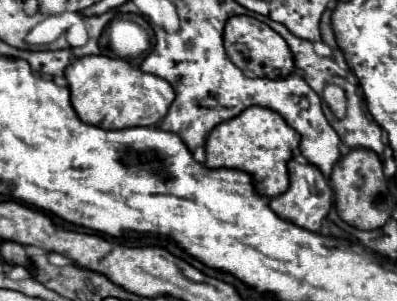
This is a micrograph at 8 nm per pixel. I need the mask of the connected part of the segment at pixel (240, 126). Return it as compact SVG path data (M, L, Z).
M251 106L237 118L215 126L205 142L207 168L237 168L253 178L257 194L275 198L287 190L287 158L299 146L299 134L273 110Z

